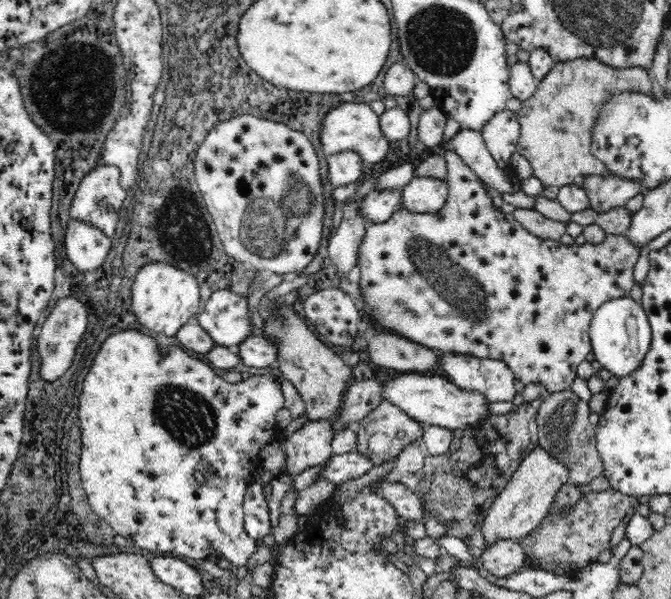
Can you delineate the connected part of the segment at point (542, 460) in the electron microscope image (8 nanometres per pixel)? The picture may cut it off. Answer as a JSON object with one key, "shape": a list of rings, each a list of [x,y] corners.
{"shape":[[[542,448],[532,450],[520,462],[520,468],[516,468],[512,480],[508,480],[506,488],[496,496],[492,508],[488,510],[488,516],[484,518],[482,526],[484,546],[488,548],[498,540],[522,540],[530,532],[534,532],[548,516],[548,510],[552,508],[554,498],[564,484],[570,484],[568,468],[556,458],[552,458],[546,450]]]}

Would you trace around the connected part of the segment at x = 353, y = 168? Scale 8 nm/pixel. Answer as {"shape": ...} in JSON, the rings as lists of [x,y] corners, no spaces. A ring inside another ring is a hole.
{"shape":[[[344,150],[338,154],[332,154],[326,158],[328,160],[328,180],[334,188],[338,186],[346,186],[352,182],[360,182],[362,176],[362,156],[352,152],[352,150]]]}

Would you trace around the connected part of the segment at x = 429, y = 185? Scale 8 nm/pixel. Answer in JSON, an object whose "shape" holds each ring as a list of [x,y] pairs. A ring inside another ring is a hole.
{"shape":[[[414,176],[402,190],[402,208],[408,212],[438,212],[448,200],[448,182],[440,178]]]}

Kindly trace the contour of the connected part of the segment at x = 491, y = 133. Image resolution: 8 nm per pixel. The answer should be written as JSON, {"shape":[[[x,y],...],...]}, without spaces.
{"shape":[[[510,110],[498,112],[492,120],[484,124],[482,136],[490,154],[498,162],[498,168],[510,172],[510,158],[516,152],[522,136],[522,126],[516,118],[516,112]]]}

